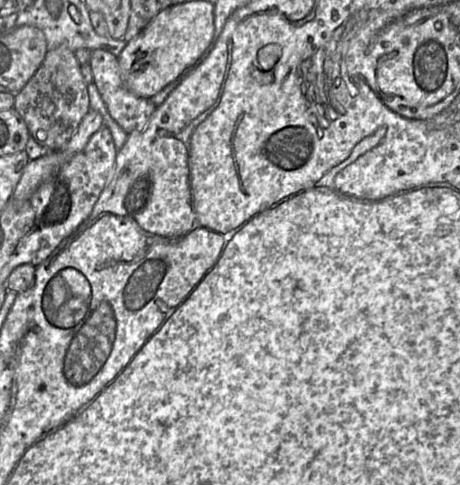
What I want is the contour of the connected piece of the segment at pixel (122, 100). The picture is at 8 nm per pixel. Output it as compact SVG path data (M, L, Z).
M95 49L91 52L90 64L93 82L97 86L110 116L127 134L143 130L157 107L150 99L136 96L125 86L120 75L118 57L109 51Z

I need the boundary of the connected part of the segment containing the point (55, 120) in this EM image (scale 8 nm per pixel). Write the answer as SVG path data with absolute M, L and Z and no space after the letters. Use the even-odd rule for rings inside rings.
M66 44L48 50L44 61L24 88L15 95L14 108L24 119L30 135L51 150L63 148L90 110L90 99L75 53Z

